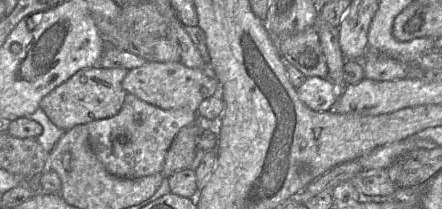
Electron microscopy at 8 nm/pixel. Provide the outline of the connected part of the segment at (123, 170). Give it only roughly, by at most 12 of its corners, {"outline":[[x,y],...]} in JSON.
{"outline":[[127,93],[120,111],[86,124],[113,176],[161,173],[197,113]]}

